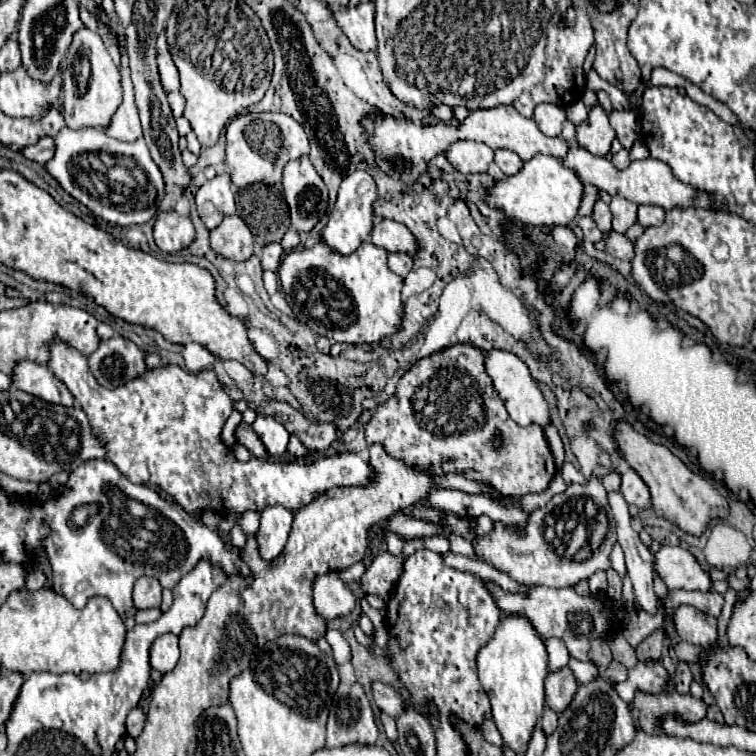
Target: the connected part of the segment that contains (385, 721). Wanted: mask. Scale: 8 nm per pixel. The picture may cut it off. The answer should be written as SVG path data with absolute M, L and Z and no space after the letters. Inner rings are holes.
M382 713L382 715L380 715L380 723L382 723L382 729L384 729L386 737L388 737L392 743L396 743L396 723L394 723L394 717Z

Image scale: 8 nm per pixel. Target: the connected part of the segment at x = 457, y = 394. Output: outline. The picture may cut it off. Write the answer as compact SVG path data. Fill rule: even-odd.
M452 345L442 353L420 359L398 383L396 393L376 407L370 423L366 425L366 441L380 443L398 455L398 459L414 459L414 463L454 463L454 471L466 467L466 479L490 483L502 495L522 497L528 493L542 493L556 475L556 465L542 427L520 427L516 425L502 399L494 391L490 377L484 369L484 351L472 345ZM494 439L500 439L500 445L494 445Z

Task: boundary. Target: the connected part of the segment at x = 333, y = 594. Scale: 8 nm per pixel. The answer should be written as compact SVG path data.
M328 571L326 575L322 575L314 581L312 601L314 601L316 613L320 617L324 617L326 621L348 615L356 605L352 591L348 589L346 583L340 581L336 571Z

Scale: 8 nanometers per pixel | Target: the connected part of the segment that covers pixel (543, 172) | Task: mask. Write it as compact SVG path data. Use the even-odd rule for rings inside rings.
M534 155L530 161L524 161L522 169L516 175L494 181L490 191L484 197L484 203L492 209L504 211L506 217L524 225L570 225L576 219L584 185L580 179L566 167L560 159L550 155Z

